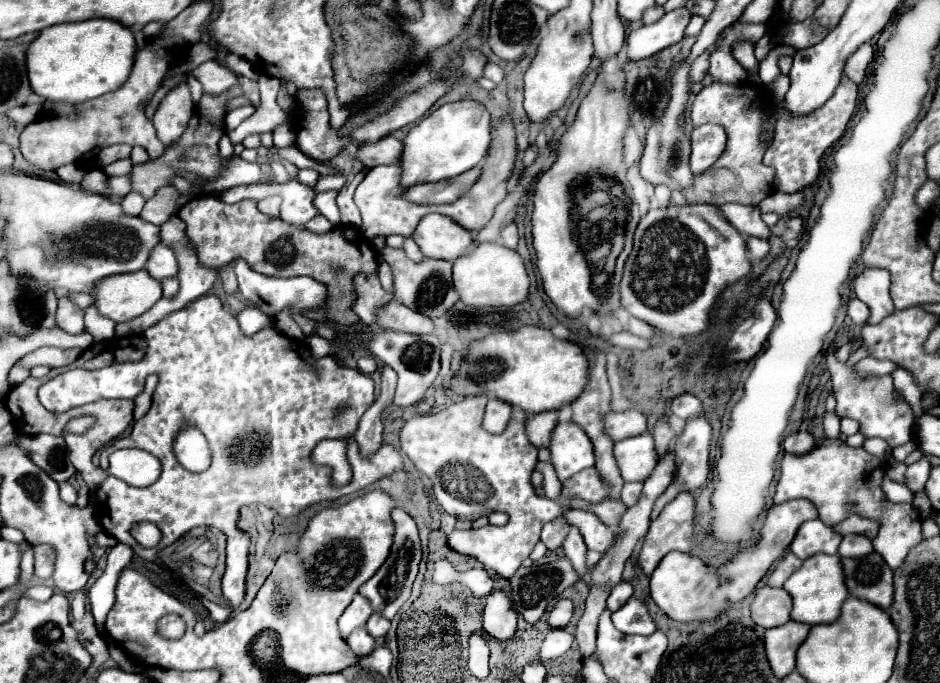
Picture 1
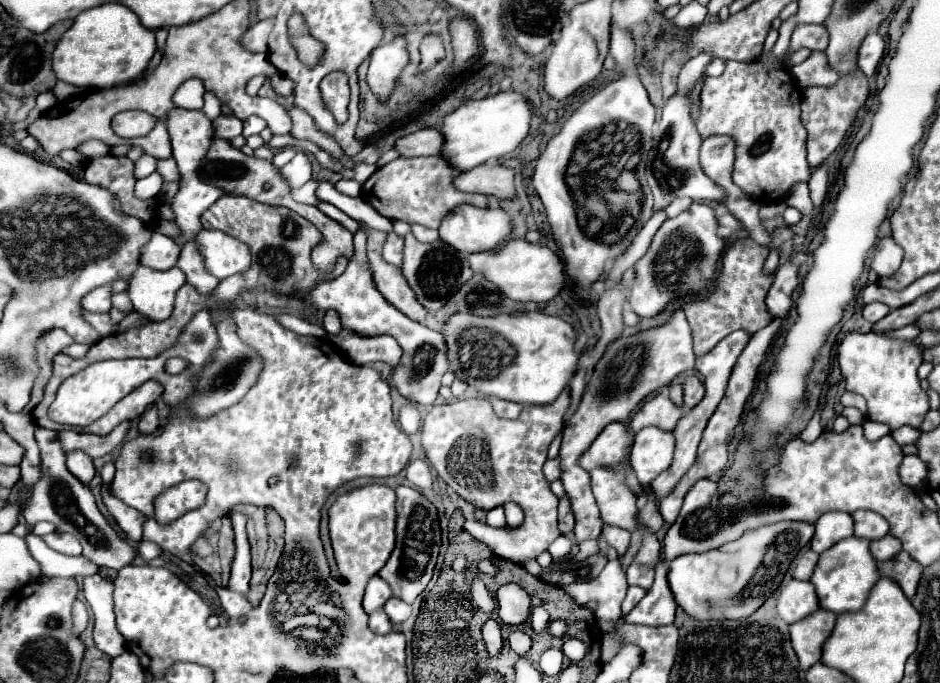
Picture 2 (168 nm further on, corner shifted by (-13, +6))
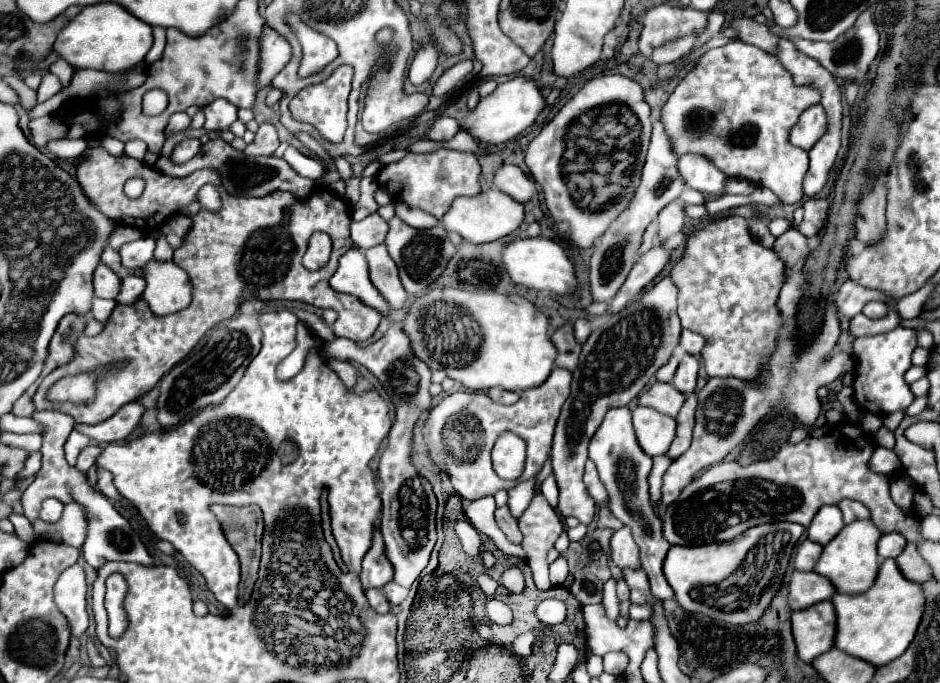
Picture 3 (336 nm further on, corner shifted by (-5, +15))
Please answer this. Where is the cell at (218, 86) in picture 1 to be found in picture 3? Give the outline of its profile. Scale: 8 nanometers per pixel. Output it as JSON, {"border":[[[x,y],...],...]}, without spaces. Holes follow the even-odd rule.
{"border":[[[267,29],[261,41],[261,71],[259,71],[259,87],[271,85],[273,77],[287,65],[291,59],[291,47],[285,37],[279,37],[277,31]]]}

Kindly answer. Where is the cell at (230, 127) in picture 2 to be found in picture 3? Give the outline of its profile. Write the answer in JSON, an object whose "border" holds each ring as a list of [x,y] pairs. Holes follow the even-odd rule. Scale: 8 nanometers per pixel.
{"border":[[[217,99],[209,103],[205,109],[205,129],[207,131],[219,131],[229,129],[229,125],[237,119],[237,107],[233,103],[227,103],[225,99]]]}

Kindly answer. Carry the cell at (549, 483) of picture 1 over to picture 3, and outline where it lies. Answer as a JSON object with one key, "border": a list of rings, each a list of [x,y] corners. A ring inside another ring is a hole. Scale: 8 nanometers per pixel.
{"border":[[[621,527],[611,537],[611,559],[619,569],[637,569],[641,567],[639,561],[639,547],[629,533],[629,527]]]}

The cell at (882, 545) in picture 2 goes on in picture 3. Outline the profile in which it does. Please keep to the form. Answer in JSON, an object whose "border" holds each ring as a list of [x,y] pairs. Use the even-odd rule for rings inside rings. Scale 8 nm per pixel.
{"border":[[[885,533],[879,541],[879,557],[887,559],[887,557],[899,557],[901,551],[905,549],[907,541],[901,533]]]}

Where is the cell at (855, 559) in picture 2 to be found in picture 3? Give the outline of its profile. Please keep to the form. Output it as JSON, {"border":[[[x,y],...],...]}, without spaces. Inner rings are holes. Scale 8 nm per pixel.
{"border":[[[869,519],[853,521],[841,529],[841,533],[823,549],[819,563],[815,565],[815,573],[825,575],[837,587],[839,593],[863,593],[867,591],[877,577],[879,571],[879,555],[877,541],[881,539],[881,531]]]}

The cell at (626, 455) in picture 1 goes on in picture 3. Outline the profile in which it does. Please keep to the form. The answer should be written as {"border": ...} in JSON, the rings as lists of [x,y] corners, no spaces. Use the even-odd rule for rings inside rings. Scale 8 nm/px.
{"border":[[[641,405],[635,407],[633,425],[641,449],[651,457],[667,453],[671,441],[675,439],[675,419],[657,413],[657,409],[641,407]]]}

